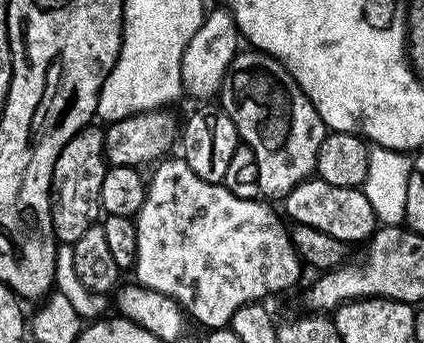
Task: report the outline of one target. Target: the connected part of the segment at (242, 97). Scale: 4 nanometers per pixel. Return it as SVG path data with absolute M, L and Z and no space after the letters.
M253 48L240 52L226 69L220 91L220 109L236 124L239 139L256 152L256 164L260 168L260 195L266 200L284 200L296 184L305 182L318 168L320 144L328 133L326 125L320 120L312 100L296 84L294 77L270 54L263 54Z

